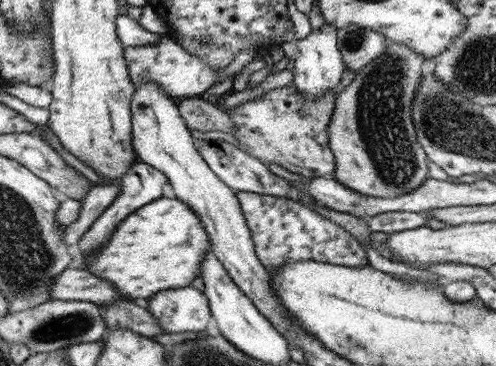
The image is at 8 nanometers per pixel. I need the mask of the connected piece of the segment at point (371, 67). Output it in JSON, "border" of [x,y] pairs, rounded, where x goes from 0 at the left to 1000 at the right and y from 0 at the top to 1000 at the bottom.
{"border":[[[782,107],[774,145],[718,191],[710,224],[679,257],[659,396],[675,445],[667,481],[698,516],[738,538],[790,544],[835,522],[863,484],[863,434],[841,391],[827,322],[853,167],[839,139]]]}

